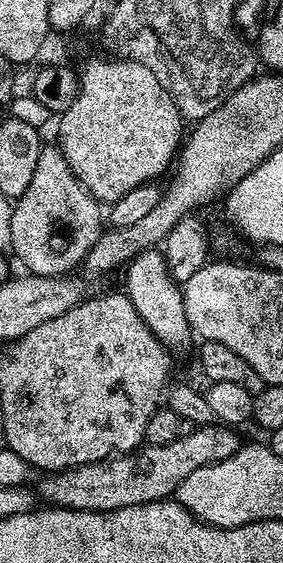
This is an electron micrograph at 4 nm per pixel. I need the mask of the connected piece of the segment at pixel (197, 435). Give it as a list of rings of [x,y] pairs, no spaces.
[[[208,425],[196,427],[188,436],[169,441],[169,445],[153,445],[147,443],[140,445],[125,455],[112,455],[110,459],[102,459],[96,463],[86,463],[80,467],[70,467],[67,471],[47,473],[42,476],[37,495],[44,504],[53,507],[71,507],[74,511],[112,511],[113,509],[125,509],[129,505],[145,505],[146,503],[158,503],[160,499],[174,496],[175,491],[193,473],[193,469],[201,469],[210,463],[221,461],[225,457],[233,457],[241,446],[238,430],[226,425]]]

